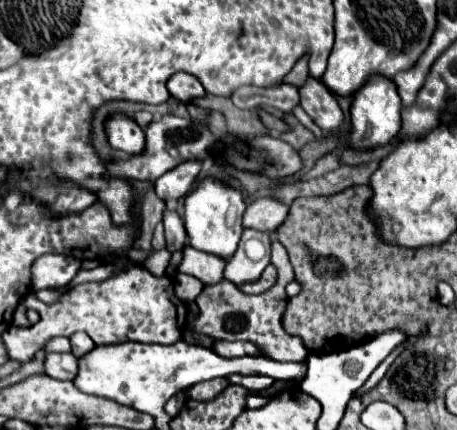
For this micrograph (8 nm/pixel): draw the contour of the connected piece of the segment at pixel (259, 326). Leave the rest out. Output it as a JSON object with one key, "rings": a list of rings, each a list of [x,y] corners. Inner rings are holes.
{"rings":[[[278,240],[272,244],[272,264],[278,270],[276,284],[268,292],[262,292],[262,294],[244,295],[237,288],[228,289],[230,285],[234,286],[228,280],[220,280],[218,284],[204,286],[204,290],[196,298],[196,304],[200,308],[200,316],[190,326],[196,332],[208,334],[216,340],[250,340],[250,342],[258,344],[260,350],[268,358],[274,358],[274,360],[282,360],[282,362],[304,360],[308,356],[308,350],[304,348],[304,342],[300,342],[298,336],[292,336],[282,328],[282,314],[284,314],[286,302],[288,302],[288,296],[286,296],[284,288],[286,288],[288,282],[294,280],[294,270],[292,270],[292,264],[288,260],[286,248]],[[227,294],[231,295],[232,300],[227,297]]]}

